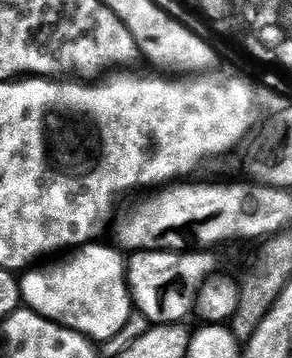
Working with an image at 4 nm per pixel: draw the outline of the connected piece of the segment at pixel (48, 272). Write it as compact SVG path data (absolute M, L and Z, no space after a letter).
M95 241L71 250L62 257L67 259L59 263L47 262L27 270L20 279L23 304L48 321L78 331L91 341L116 337L132 314L130 287L126 284L127 260L117 246L102 245Z

